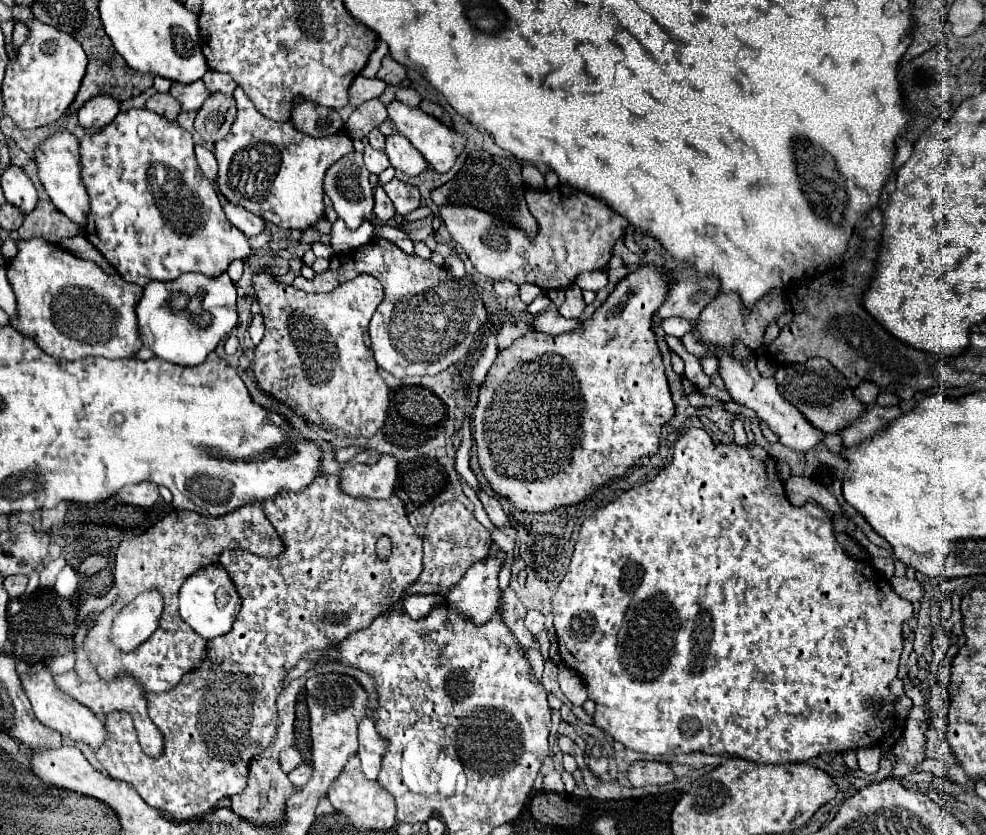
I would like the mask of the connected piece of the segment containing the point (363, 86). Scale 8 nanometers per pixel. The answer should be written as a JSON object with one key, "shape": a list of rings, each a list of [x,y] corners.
{"shape":[[[358,76],[354,78],[350,90],[348,90],[348,100],[352,106],[360,106],[372,98],[378,98],[384,92],[386,84],[382,84],[382,80],[378,78],[364,78]]]}

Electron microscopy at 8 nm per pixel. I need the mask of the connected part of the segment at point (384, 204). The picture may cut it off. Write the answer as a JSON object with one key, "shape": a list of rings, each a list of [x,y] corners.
{"shape":[[[378,186],[378,188],[376,188],[374,198],[376,198],[376,204],[374,204],[374,216],[376,216],[378,220],[382,220],[382,222],[392,220],[392,218],[394,218],[394,214],[396,214],[396,208],[394,208],[392,200],[388,198],[388,194],[384,192],[384,188],[382,188],[382,186]]]}

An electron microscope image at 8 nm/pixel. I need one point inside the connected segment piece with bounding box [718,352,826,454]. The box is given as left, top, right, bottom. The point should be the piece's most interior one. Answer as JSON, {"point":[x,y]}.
{"point":[745,385]}

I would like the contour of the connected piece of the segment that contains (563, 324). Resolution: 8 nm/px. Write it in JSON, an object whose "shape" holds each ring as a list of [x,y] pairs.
{"shape":[[[548,308],[546,312],[538,314],[532,320],[532,326],[534,326],[534,330],[544,332],[544,334],[564,334],[564,332],[582,328],[582,320],[578,320],[578,318],[568,320],[568,318],[560,316],[560,312],[556,308]]]}

